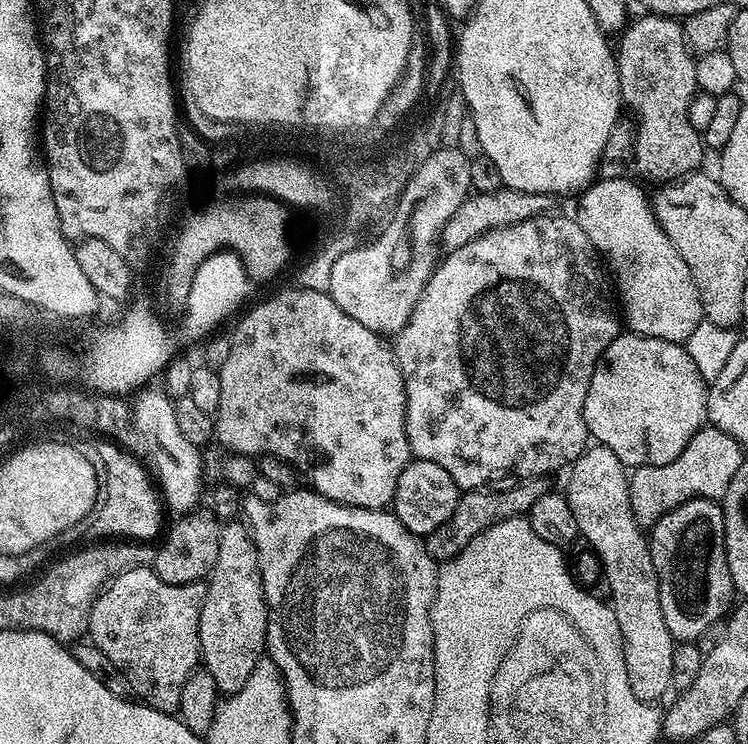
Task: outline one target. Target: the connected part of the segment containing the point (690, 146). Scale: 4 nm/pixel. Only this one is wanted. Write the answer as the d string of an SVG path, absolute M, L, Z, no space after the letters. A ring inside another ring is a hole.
M644 14L641 20L633 19L619 35L620 48L615 49L616 69L620 79L620 99L625 105L632 104L636 111L636 155L634 168L648 180L675 182L689 174L704 160L706 149L701 133L690 126L690 102L697 94L696 61L694 53L684 40L684 26L679 19L670 16Z

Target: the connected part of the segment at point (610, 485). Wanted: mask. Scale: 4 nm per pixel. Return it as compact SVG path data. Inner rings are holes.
M588 446L584 449L584 455L579 456L576 463L571 465L568 474L566 497L577 522L577 530L582 540L588 543L585 545L595 552L596 557L602 562L608 579L608 596L614 614L618 618L618 630L622 634L624 661L626 674L630 678L630 690L634 690L634 698L655 705L656 700L662 699L672 688L672 667L677 641L672 639L670 630L666 626L666 618L662 618L658 574L654 570L649 537L634 518L630 498L630 476L626 471L626 465L609 448Z

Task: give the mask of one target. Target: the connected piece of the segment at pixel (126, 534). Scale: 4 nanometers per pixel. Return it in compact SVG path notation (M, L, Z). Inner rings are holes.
M112 444L101 446L100 460L102 495L99 497L96 507L87 516L81 518L77 524L69 528L69 531L59 532L55 543L61 544L64 548L74 547L72 549L75 549L81 542L100 542L105 538L127 538L132 542L155 541L162 532L162 527L160 528L162 496L149 469L147 467L144 469L130 453L123 452L122 449L115 448ZM102 463L104 463L104 468ZM147 471L150 477L148 477ZM79 540L84 541L79 542Z

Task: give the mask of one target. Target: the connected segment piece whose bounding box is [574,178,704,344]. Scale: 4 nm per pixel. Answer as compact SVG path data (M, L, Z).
M600 178L589 184L579 193L580 205L577 206L576 212L574 211L574 219L580 223L582 230L586 230L586 238L590 238L590 242L596 247L603 263L614 277L614 288L618 293L627 327L629 324L632 327L629 329L637 336L662 338L666 342L683 344L704 319L704 307L700 301L698 286L690 274L690 266L686 266L682 254L674 250L674 242L670 242L670 238L656 221L656 213L652 211L649 197L644 197L643 190L630 179Z

